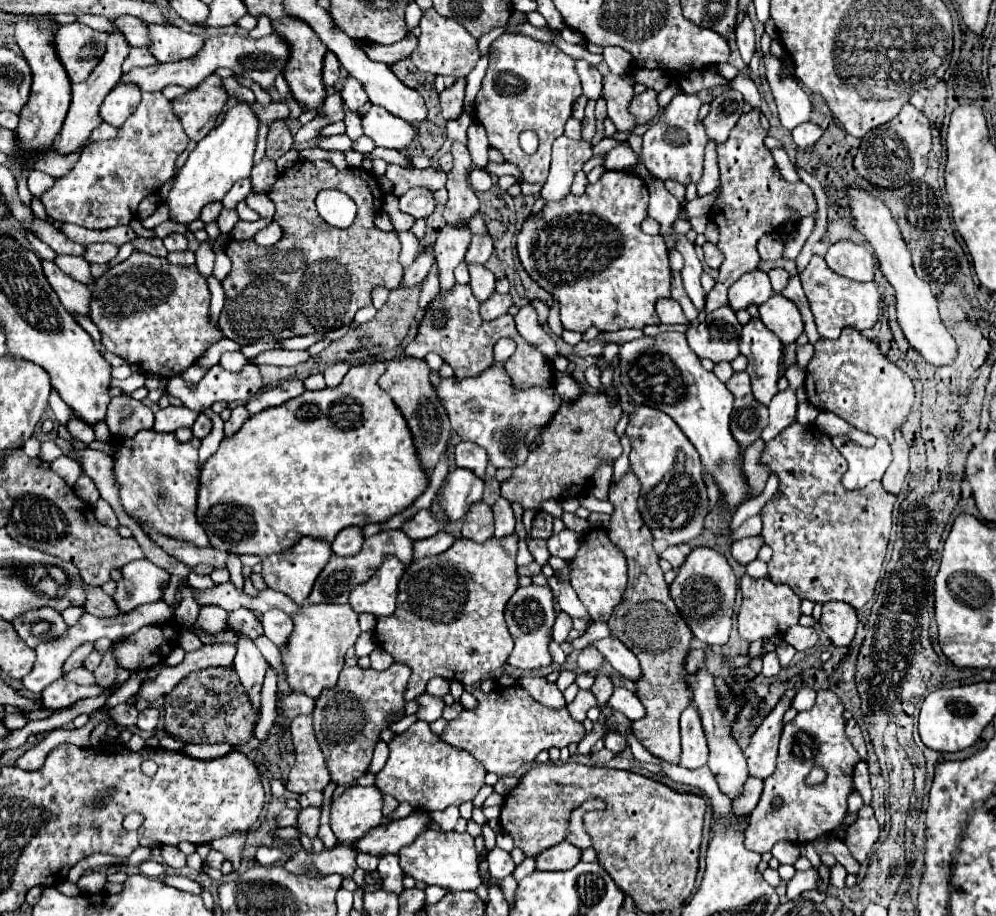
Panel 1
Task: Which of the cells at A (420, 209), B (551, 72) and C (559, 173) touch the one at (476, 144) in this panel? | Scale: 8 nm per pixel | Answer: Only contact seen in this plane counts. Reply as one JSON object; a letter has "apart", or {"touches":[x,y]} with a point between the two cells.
{"A":"apart","B":{"touches":[485,131]},"C":"apart"}

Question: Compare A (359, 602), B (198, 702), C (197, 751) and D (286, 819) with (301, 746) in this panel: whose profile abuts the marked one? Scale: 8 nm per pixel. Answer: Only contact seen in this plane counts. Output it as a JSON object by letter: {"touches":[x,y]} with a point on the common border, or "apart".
{"A":"apart","B":"apart","C":"apart","D":"apart"}

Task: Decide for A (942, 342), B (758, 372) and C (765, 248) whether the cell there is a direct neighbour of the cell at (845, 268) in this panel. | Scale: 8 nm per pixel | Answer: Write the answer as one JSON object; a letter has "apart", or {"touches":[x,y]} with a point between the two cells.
{"A":{"touches":[873,254]},"B":"apart","C":"apart"}

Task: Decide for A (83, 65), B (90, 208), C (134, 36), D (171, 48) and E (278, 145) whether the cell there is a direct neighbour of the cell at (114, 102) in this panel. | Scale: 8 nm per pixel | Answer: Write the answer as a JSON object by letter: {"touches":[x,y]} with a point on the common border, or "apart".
{"A":"apart","B":{"touches":[132,112]},"C":"apart","D":"apart","E":"apart"}

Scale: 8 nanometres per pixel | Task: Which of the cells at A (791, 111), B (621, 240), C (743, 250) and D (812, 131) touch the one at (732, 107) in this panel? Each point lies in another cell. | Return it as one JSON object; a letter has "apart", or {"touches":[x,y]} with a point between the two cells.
{"A":"apart","B":"apart","C":{"touches":[731,129]},"D":"apart"}

